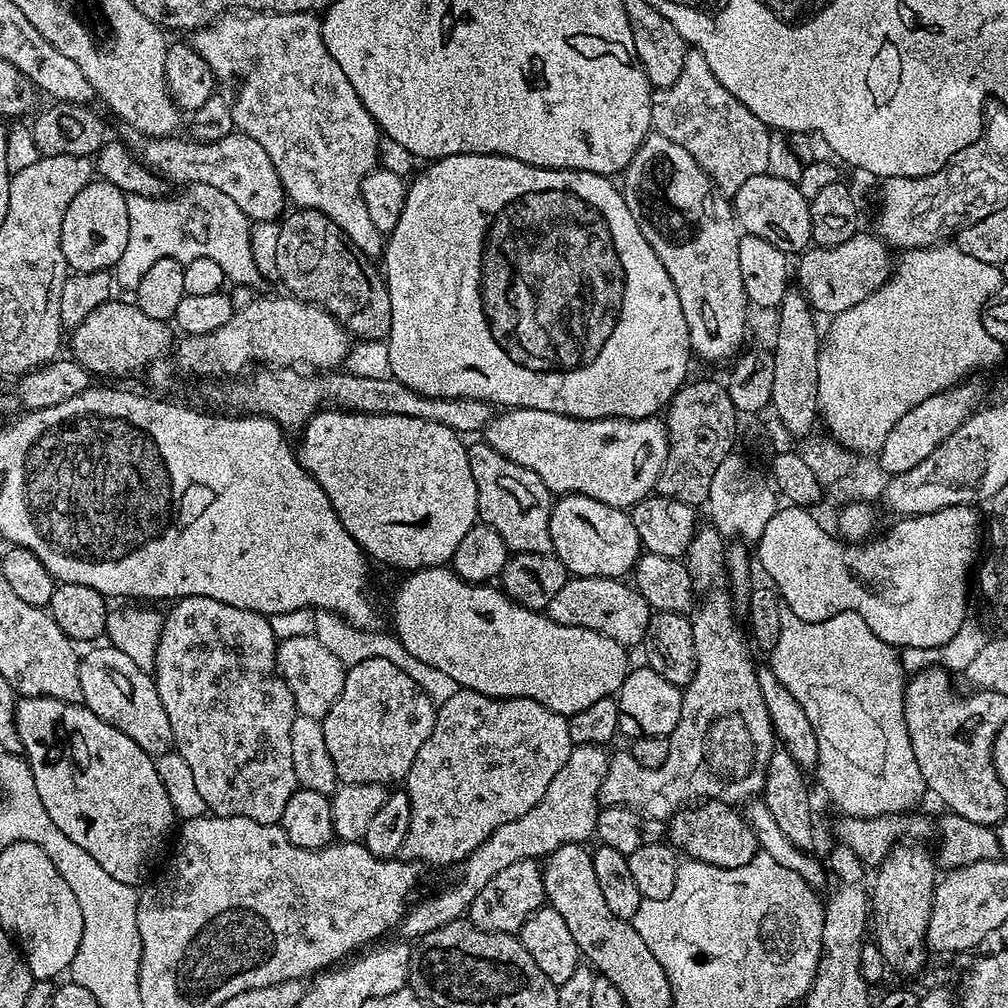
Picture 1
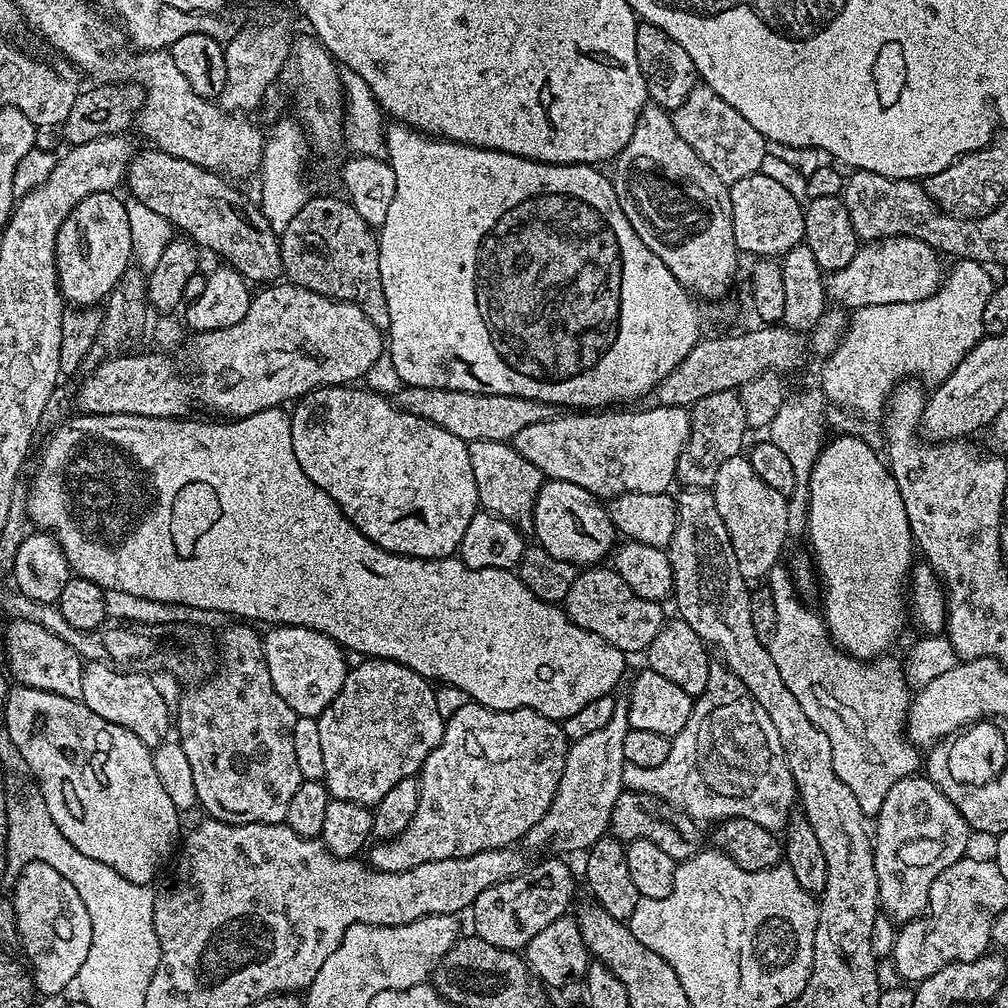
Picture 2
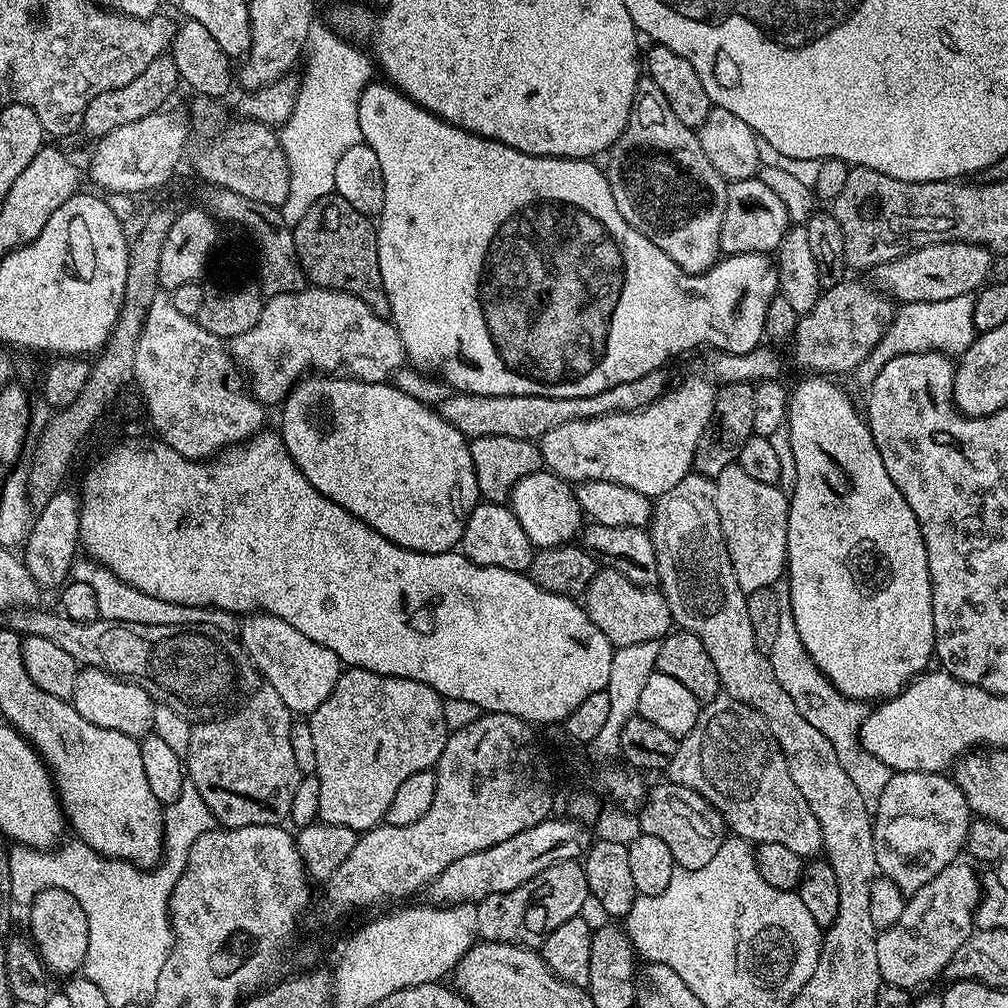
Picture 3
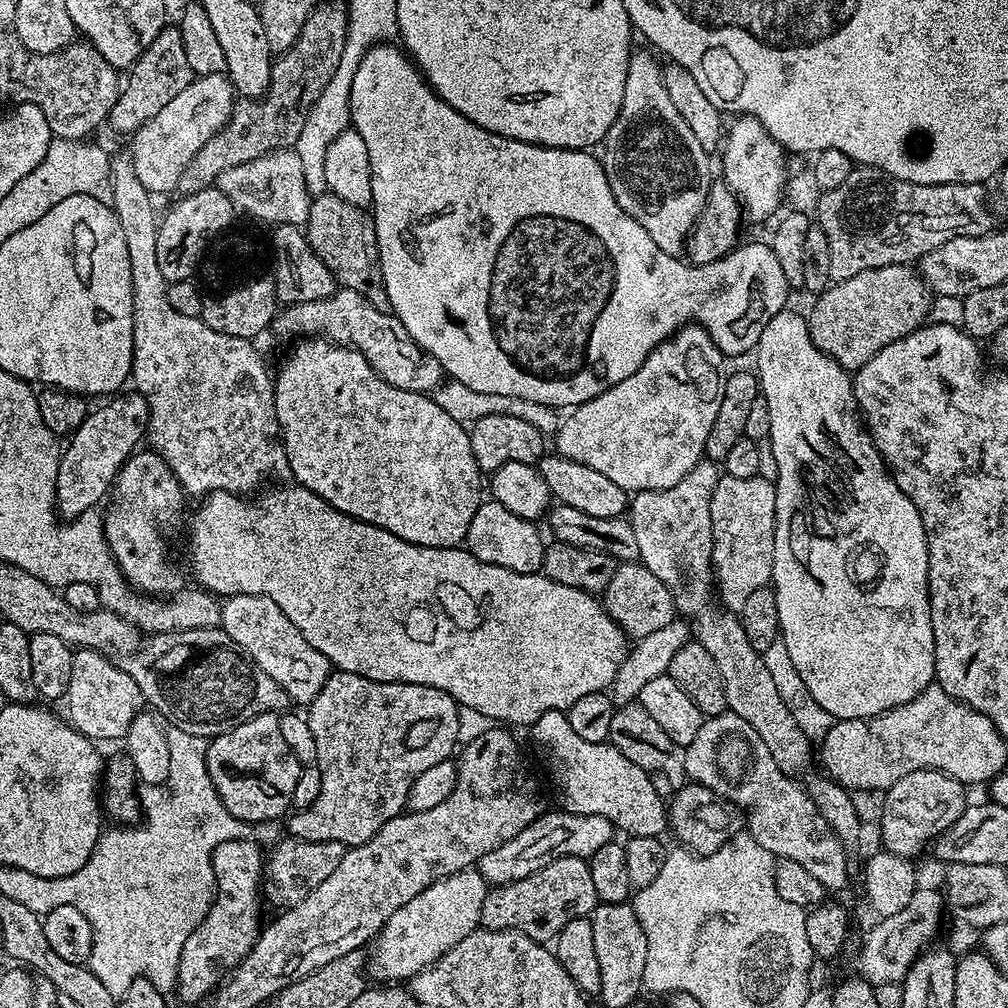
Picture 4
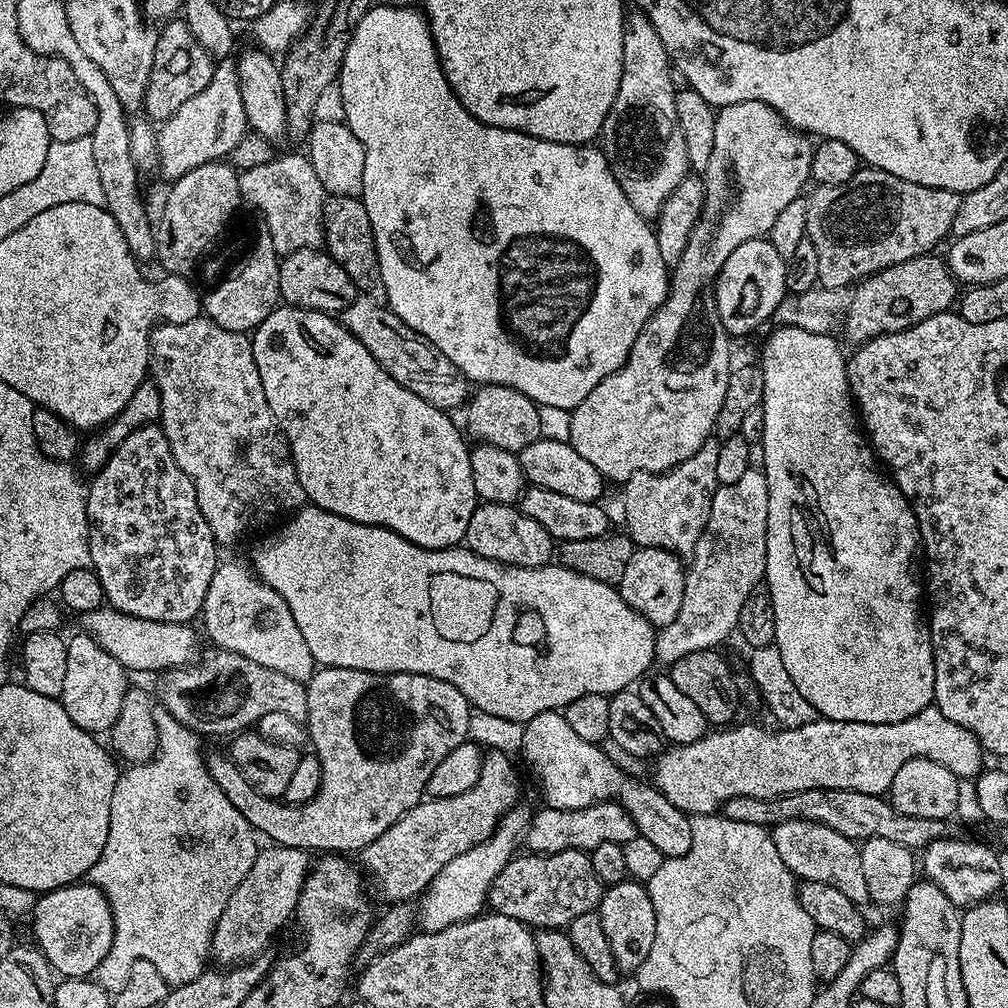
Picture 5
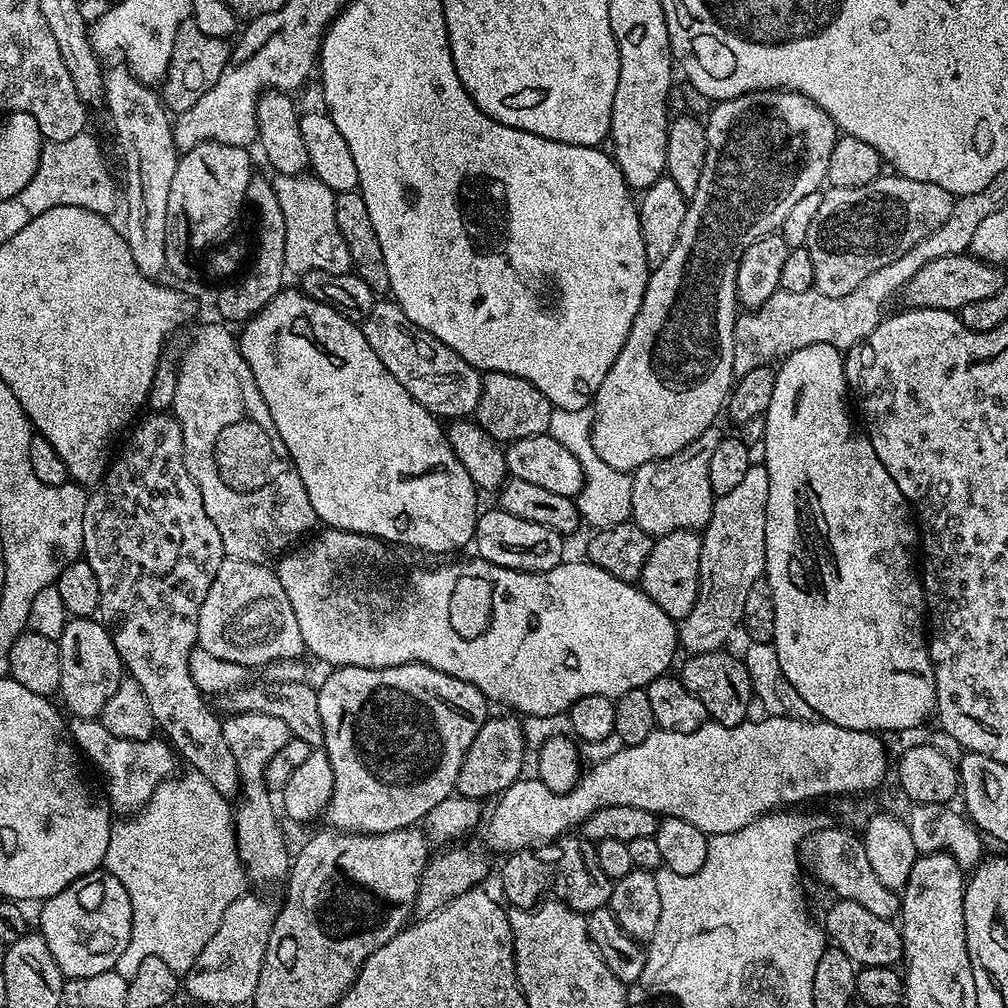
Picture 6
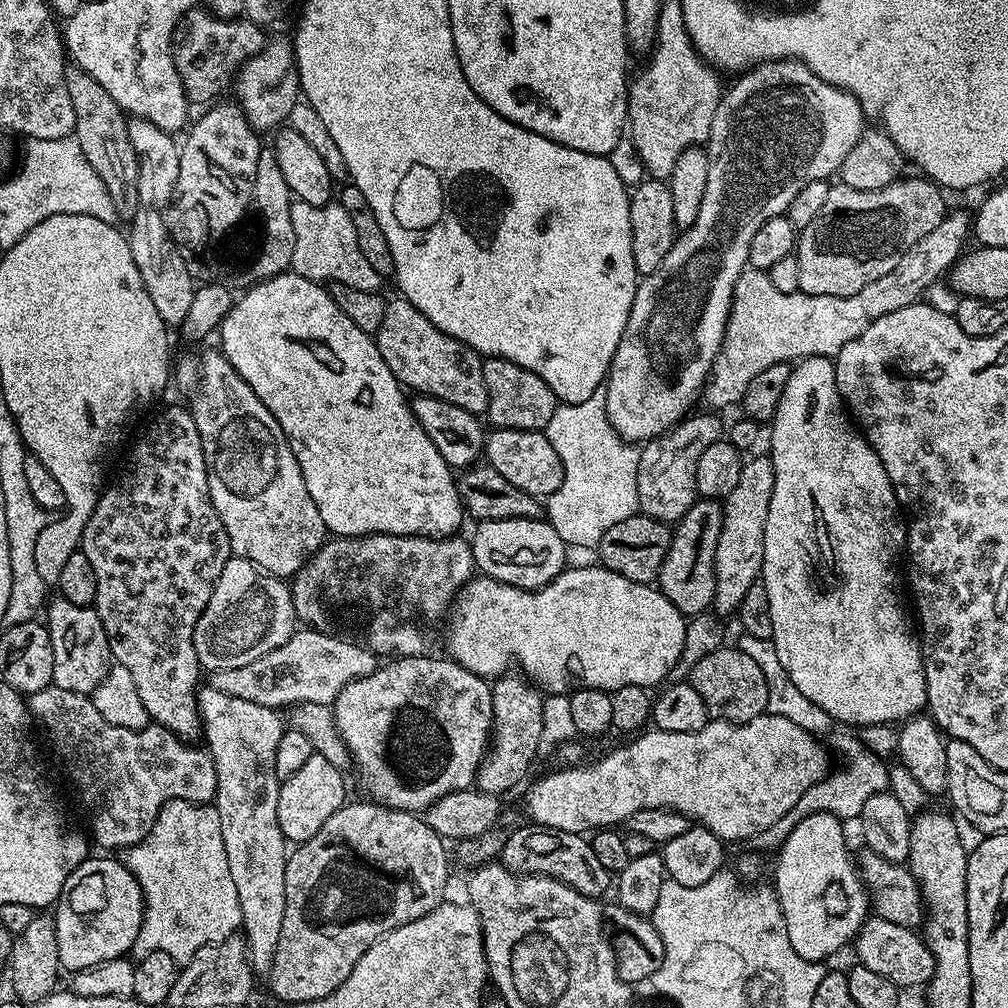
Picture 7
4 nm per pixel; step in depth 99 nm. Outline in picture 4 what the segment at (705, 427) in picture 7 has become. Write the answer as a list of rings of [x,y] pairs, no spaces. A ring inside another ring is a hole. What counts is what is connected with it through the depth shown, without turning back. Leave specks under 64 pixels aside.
[[[705,458],[675,486],[666,490],[646,490],[631,497],[630,519],[638,541],[639,563],[657,575],[670,590],[677,613],[690,621],[690,632],[695,643],[706,646],[710,658],[714,658],[718,671],[722,673],[722,686],[726,686],[728,711],[738,714],[738,718],[746,718],[750,726],[758,730],[762,742],[766,742],[766,747],[774,754],[774,762],[778,762],[783,772],[796,774],[795,772],[802,771],[811,762],[812,756],[814,760],[813,741],[802,732],[798,722],[794,722],[794,714],[790,714],[786,702],[782,702],[782,694],[778,694],[778,686],[774,686],[774,678],[770,678],[770,670],[766,670],[762,653],[754,650],[754,646],[750,646],[750,638],[746,638],[746,630],[739,615],[729,612],[718,599],[712,566],[714,530],[710,526],[710,498],[714,498],[714,486],[718,486],[721,475],[721,465]]]

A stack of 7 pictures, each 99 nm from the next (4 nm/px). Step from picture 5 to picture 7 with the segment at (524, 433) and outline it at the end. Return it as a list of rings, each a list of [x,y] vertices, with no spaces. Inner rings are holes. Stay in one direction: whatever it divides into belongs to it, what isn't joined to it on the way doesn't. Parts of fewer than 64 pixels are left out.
[[[489,356],[484,360],[482,378],[486,378],[486,394],[488,395],[488,410],[486,420],[493,429],[530,430],[538,432],[547,429],[550,418],[554,418],[557,398],[554,390],[538,378],[538,374],[526,370],[526,366],[518,366],[506,358]]]

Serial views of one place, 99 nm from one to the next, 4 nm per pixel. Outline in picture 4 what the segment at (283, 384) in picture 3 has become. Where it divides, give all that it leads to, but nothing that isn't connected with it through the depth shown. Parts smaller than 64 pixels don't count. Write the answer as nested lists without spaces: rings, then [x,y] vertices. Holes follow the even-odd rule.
[[[337,287],[331,296],[318,302],[287,305],[277,311],[271,331],[291,338],[323,338],[353,348],[366,358],[366,362],[370,362],[372,369],[383,380],[402,390],[431,394],[446,376],[444,367],[417,346],[397,316],[392,312],[374,310],[362,294],[349,288]]]

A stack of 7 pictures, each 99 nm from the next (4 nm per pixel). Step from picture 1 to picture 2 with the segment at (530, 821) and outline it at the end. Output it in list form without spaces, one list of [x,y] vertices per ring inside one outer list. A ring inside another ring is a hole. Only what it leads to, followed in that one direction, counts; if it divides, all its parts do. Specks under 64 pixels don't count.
[[[620,698],[616,701],[610,722],[606,722],[602,730],[569,743],[566,766],[562,770],[554,802],[550,802],[550,810],[546,810],[539,822],[530,826],[524,835],[522,844],[525,849],[552,847],[557,848],[560,854],[584,854],[594,846],[594,842],[598,842],[598,838],[609,835],[608,823],[610,814],[614,814],[614,802],[618,802],[618,794],[625,791],[622,745],[626,742],[628,729],[628,702]]]

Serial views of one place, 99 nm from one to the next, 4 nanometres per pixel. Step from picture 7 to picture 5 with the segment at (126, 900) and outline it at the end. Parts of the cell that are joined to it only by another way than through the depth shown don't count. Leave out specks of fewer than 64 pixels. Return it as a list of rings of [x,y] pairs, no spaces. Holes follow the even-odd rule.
[[[91,882],[68,884],[45,892],[32,905],[30,921],[36,935],[35,947],[48,959],[53,973],[64,978],[88,978],[110,954],[114,942],[114,922],[108,899]]]

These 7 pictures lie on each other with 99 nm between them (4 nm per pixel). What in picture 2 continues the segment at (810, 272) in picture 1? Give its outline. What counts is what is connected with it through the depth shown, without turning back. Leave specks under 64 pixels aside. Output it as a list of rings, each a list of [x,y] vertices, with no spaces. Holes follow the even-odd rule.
[[[888,236],[857,247],[854,258],[837,272],[827,273],[826,296],[844,310],[866,306],[886,306],[918,302],[940,289],[946,268],[940,265],[941,253],[916,236]]]

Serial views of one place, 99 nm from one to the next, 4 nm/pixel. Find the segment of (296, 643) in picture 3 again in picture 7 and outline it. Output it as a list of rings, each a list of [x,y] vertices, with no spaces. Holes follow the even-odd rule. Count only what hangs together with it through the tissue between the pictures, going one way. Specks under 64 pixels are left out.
[[[231,555],[226,566],[222,566],[214,594],[210,594],[210,602],[206,602],[206,610],[202,610],[196,623],[194,650],[201,669],[209,673],[234,670],[234,666],[246,666],[246,662],[254,662],[254,658],[262,658],[262,654],[270,654],[270,650],[282,646],[297,628],[289,585],[261,572],[249,560]]]

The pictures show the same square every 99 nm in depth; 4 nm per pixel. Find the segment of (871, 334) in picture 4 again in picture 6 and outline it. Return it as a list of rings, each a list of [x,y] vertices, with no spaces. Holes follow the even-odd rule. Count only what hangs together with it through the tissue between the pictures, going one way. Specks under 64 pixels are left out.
[[[971,254],[934,258],[934,262],[926,262],[926,266],[922,266],[918,274],[914,274],[914,278],[910,278],[910,282],[904,285],[902,297],[904,296],[908,308],[933,308],[956,312],[970,302],[978,302],[978,298],[988,298],[990,294],[1002,290],[1006,283],[1004,272],[1003,267],[988,264]]]

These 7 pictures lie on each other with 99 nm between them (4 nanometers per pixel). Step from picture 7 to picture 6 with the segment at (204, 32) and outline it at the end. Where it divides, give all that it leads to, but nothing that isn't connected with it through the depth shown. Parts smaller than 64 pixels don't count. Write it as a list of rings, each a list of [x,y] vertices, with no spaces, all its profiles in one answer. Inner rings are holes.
[[[186,19],[178,26],[178,34],[174,38],[174,50],[170,54],[168,74],[162,81],[162,103],[169,113],[179,114],[190,110],[218,78],[222,78],[222,70],[226,70],[230,44],[222,38],[210,38],[210,34],[202,34],[193,20]]]

